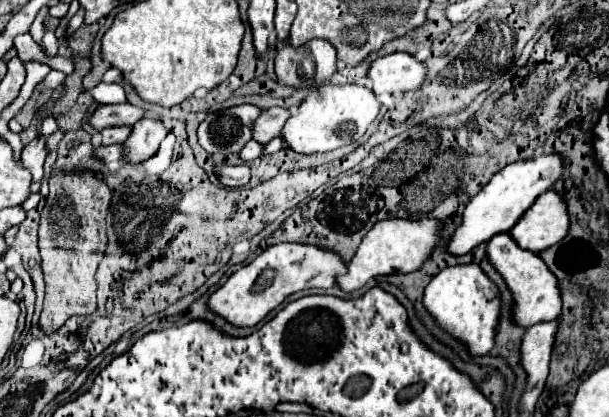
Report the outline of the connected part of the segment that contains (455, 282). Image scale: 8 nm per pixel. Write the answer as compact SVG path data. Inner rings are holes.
M474 263L442 269L424 289L422 303L436 325L452 339L462 343L472 357L486 355L494 345L496 323L500 315L500 299L496 285Z

